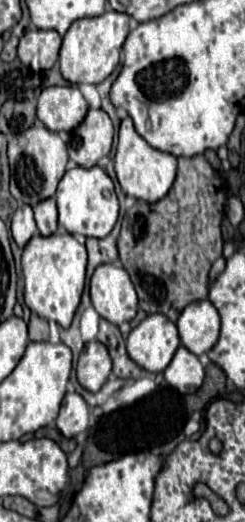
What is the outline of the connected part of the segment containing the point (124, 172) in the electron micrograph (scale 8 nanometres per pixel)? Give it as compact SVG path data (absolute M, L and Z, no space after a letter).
M125 118L125 120L121 120L121 128L119 128L119 142L117 142L117 152L115 152L115 172L117 172L121 190L127 196L131 196L135 200L143 200L143 202L159 202L161 198L165 198L165 194L171 190L171 186L175 182L177 158L167 152L159 152L159 150L151 148L135 132L131 118Z

